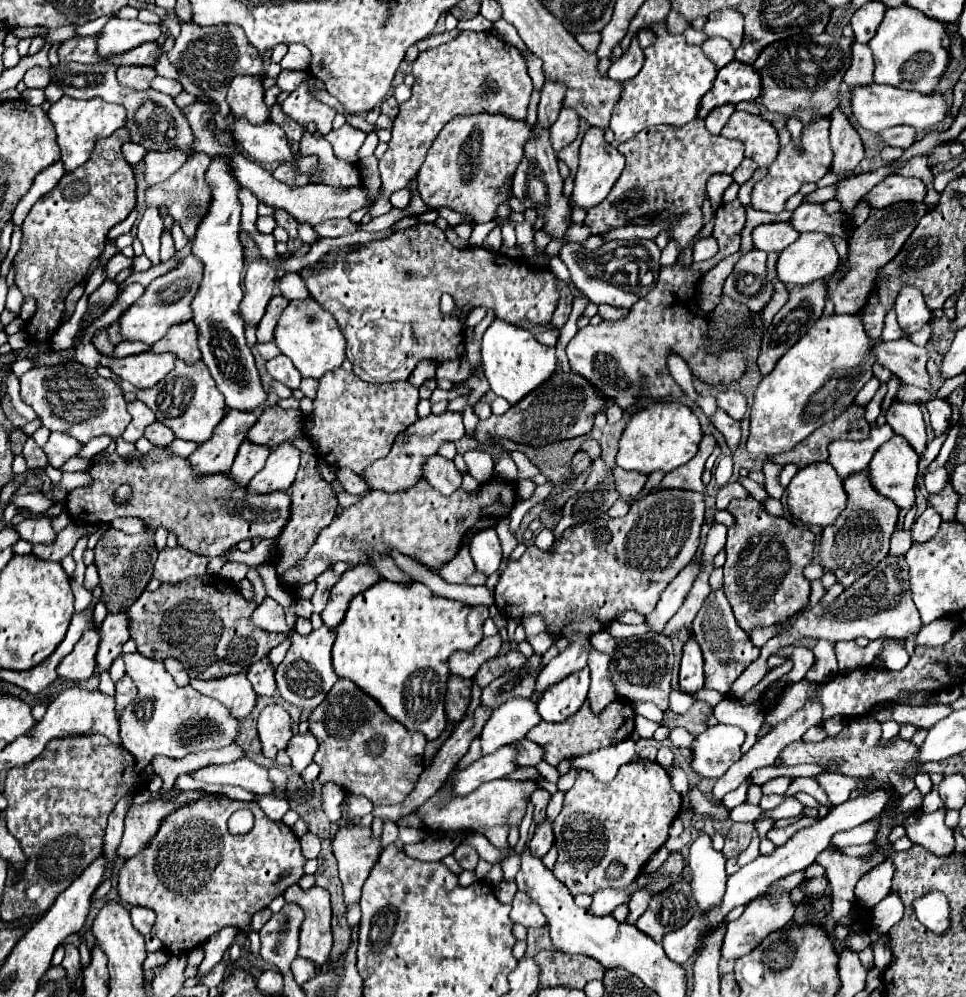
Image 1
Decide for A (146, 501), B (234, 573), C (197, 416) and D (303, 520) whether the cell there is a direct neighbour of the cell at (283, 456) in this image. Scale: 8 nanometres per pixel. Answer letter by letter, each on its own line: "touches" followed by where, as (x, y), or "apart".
A: touches (263, 493)
B: apart
C: apart
D: touches (296, 472)

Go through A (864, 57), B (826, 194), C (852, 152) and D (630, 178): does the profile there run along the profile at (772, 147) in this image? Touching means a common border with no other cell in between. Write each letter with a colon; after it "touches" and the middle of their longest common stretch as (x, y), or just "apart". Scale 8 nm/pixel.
A: apart
B: apart
C: apart
D: touches (735, 139)

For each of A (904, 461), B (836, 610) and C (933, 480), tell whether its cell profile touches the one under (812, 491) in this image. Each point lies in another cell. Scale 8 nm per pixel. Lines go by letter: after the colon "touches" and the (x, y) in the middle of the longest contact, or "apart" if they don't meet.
A: apart
B: apart
C: apart

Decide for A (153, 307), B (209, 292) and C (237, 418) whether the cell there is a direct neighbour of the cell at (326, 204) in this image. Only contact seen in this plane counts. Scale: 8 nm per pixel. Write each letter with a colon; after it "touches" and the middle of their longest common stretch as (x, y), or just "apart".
A: apart
B: touches (234, 171)
C: apart

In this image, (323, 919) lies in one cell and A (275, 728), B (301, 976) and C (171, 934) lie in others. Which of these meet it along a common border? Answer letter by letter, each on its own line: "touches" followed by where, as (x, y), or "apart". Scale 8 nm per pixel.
A: apart
B: touches (309, 961)
C: touches (289, 886)

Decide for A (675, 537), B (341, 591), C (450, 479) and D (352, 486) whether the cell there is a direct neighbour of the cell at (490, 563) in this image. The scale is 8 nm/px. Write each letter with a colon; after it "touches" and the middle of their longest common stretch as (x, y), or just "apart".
A: touches (500, 544)
B: apart
C: apart
D: apart

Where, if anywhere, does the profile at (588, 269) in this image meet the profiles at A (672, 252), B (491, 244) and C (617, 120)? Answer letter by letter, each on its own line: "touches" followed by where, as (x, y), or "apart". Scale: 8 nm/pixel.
A: touches (659, 259)
B: apart
C: apart

